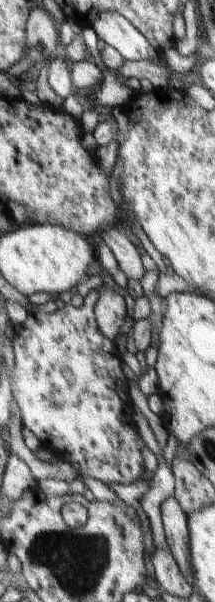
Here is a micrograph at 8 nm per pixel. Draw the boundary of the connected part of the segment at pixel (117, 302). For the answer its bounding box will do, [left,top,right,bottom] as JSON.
[95,286,130,340]

